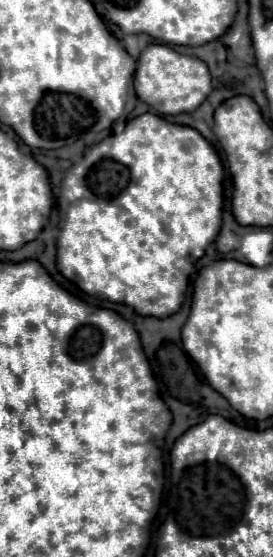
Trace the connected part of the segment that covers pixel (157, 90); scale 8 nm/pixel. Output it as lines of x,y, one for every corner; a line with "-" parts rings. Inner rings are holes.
152,43
148,45
138,59
138,69
134,77
134,89
136,95
154,107
162,115
178,115
178,113
190,113
210,95
212,91
212,77
208,71
208,65
198,57
180,55
178,51
169,45

